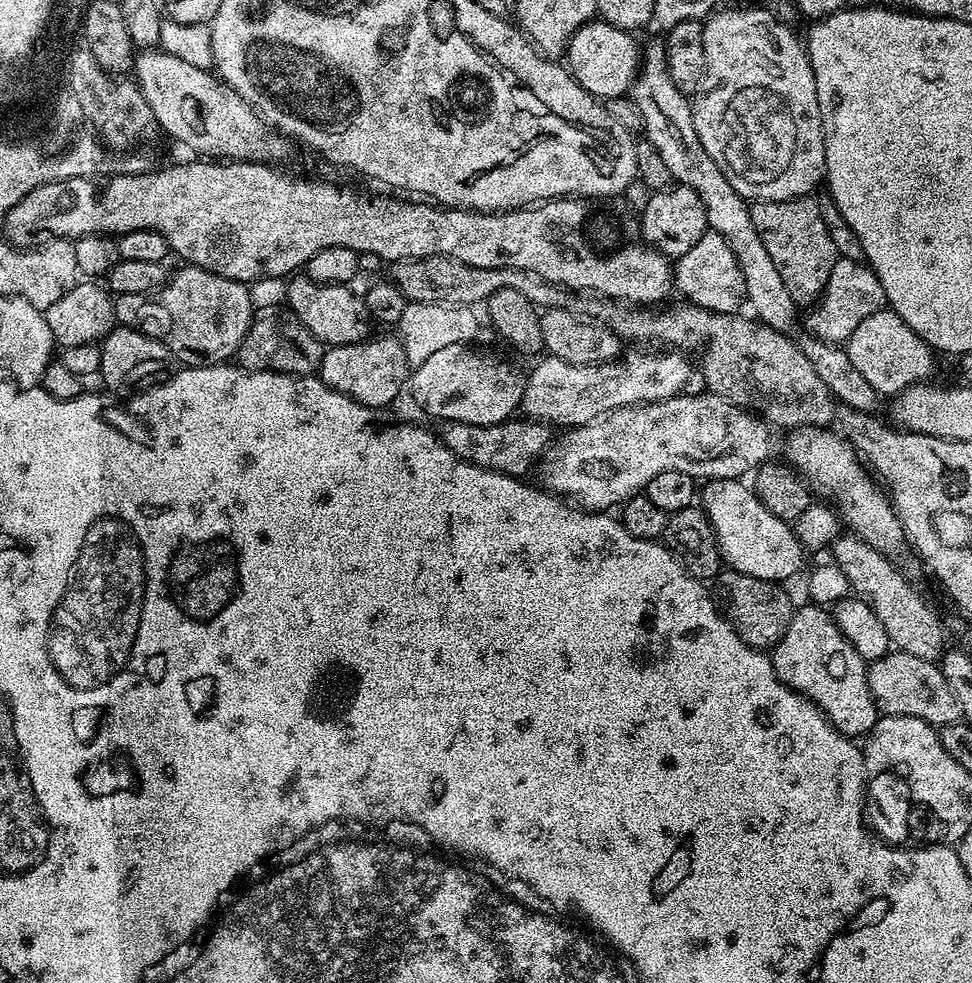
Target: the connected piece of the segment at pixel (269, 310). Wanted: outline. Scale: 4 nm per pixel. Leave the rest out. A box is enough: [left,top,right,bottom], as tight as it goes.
[236,304,325,376]

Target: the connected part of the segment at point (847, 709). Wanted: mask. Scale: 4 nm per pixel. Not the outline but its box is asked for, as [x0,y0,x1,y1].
[771,602,878,738]

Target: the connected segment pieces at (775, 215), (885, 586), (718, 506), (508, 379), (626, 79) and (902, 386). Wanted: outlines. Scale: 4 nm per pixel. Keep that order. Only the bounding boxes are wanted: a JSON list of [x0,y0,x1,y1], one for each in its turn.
[[751,199,837,306],[830,534,946,661],[702,478,806,582],[408,343,523,425],[566,18,640,100],[844,308,934,396]]

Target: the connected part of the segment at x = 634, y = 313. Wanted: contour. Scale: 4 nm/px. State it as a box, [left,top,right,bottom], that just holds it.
[391,256,838,430]

